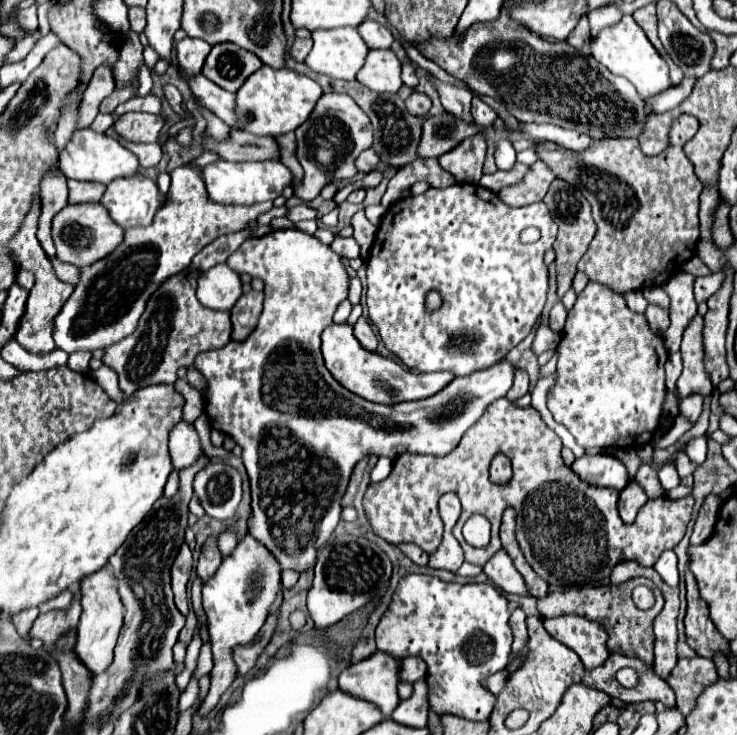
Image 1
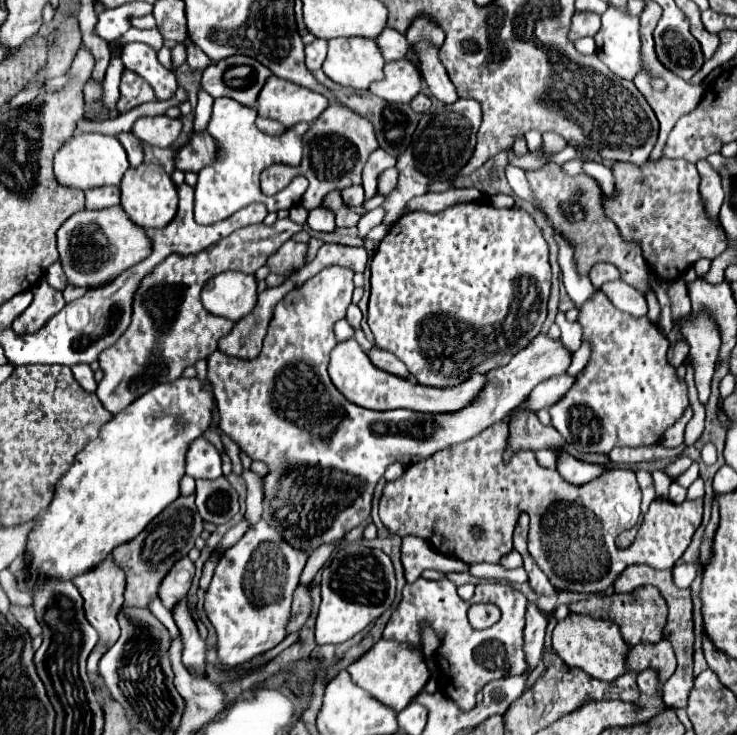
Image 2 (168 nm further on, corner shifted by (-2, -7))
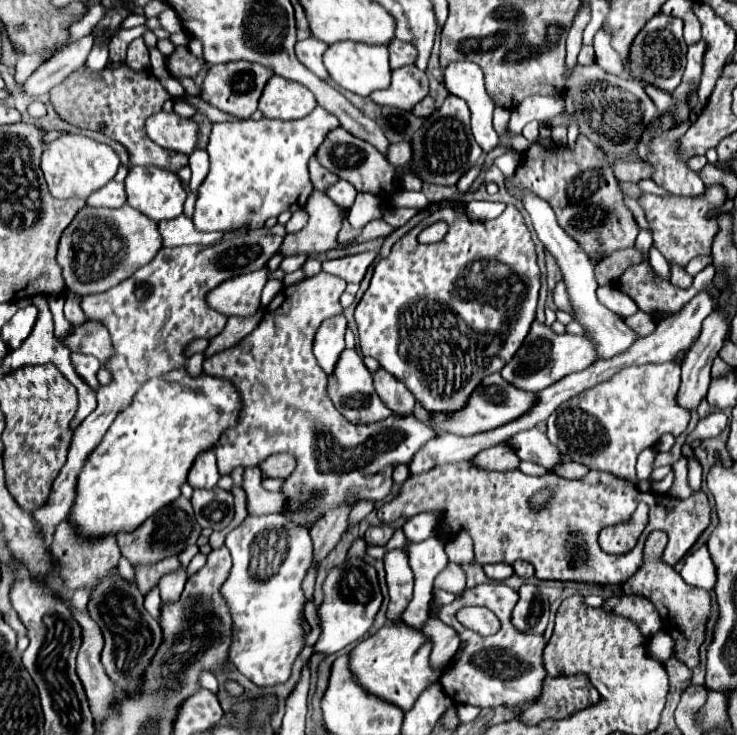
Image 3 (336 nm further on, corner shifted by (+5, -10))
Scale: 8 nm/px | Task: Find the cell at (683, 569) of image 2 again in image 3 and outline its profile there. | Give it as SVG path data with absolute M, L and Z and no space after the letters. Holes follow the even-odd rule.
M706 546L690 550L690 554L684 558L684 568L682 568L680 576L690 586L704 588L704 590L712 590L714 588L716 570L714 570L714 564L710 560L710 554L708 554Z

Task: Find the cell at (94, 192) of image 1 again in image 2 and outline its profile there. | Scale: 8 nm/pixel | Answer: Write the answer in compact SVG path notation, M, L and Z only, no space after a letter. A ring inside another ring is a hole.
M95 187L85 191L85 209L105 209L119 205L119 187Z

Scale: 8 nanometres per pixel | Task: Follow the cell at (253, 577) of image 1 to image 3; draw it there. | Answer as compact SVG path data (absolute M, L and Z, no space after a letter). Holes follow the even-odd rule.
M280 514L248 516L238 528L234 528L228 534L226 546L234 562L232 574L222 586L222 594L232 610L232 620L234 620L230 662L256 686L274 686L286 682L290 678L294 660L300 656L300 652L306 646L306 630L304 630L306 596L302 590L302 580L310 570L314 558L310 528L300 526Z

